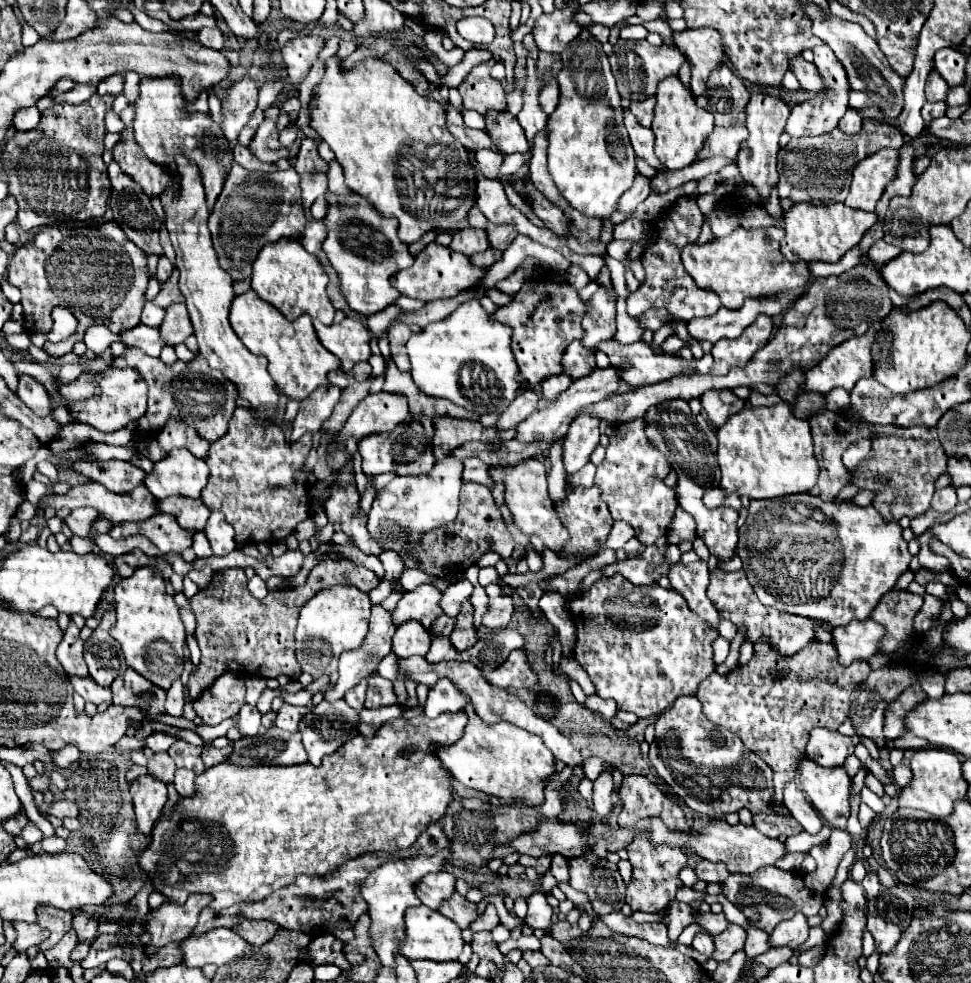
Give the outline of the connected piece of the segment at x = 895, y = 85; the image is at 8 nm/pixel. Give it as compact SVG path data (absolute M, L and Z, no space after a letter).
M800 2L800 10L812 20L812 32L818 38L822 38L824 44L828 44L834 50L836 58L842 62L842 66L844 66L844 70L848 74L850 88L866 92L870 96L870 100L874 102L874 106L882 108L888 118L898 118L898 114L900 114L900 110L904 106L904 98L902 98L904 80L890 68L890 64L884 58L882 50L878 48L876 40L870 38L862 30L860 24L840 20L834 14L824 14L824 10L814 2Z

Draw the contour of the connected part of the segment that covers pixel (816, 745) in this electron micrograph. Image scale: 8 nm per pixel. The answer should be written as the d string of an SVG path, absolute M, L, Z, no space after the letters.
M828 728L812 730L806 746L806 754L826 768L842 766L852 752L854 752L854 740Z

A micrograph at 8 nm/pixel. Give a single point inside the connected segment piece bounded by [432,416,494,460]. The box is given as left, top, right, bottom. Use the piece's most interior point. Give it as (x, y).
(449, 433)

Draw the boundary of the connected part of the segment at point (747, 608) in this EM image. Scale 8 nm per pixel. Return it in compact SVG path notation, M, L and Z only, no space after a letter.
M714 570L714 572L710 572L708 598L712 600L712 604L722 604L720 606L722 618L732 620L736 626L746 630L748 642L756 644L760 640L766 640L770 646L774 646L778 650L778 654L782 658L798 654L808 642L816 640L816 626L824 626L824 622L820 622L820 620L812 620L812 618L804 618L804 616L796 616L796 614L784 614L784 612L778 612L776 608L760 604L752 586L746 580L744 570L738 570L738 572Z

